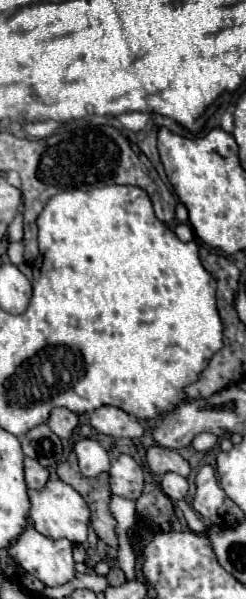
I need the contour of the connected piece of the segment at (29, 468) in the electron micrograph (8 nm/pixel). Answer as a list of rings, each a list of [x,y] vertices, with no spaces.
[[[25,458],[25,482],[27,482],[27,488],[35,488],[35,490],[41,490],[41,486],[45,486],[49,478],[49,472],[47,468],[43,468],[37,460],[33,458]]]

